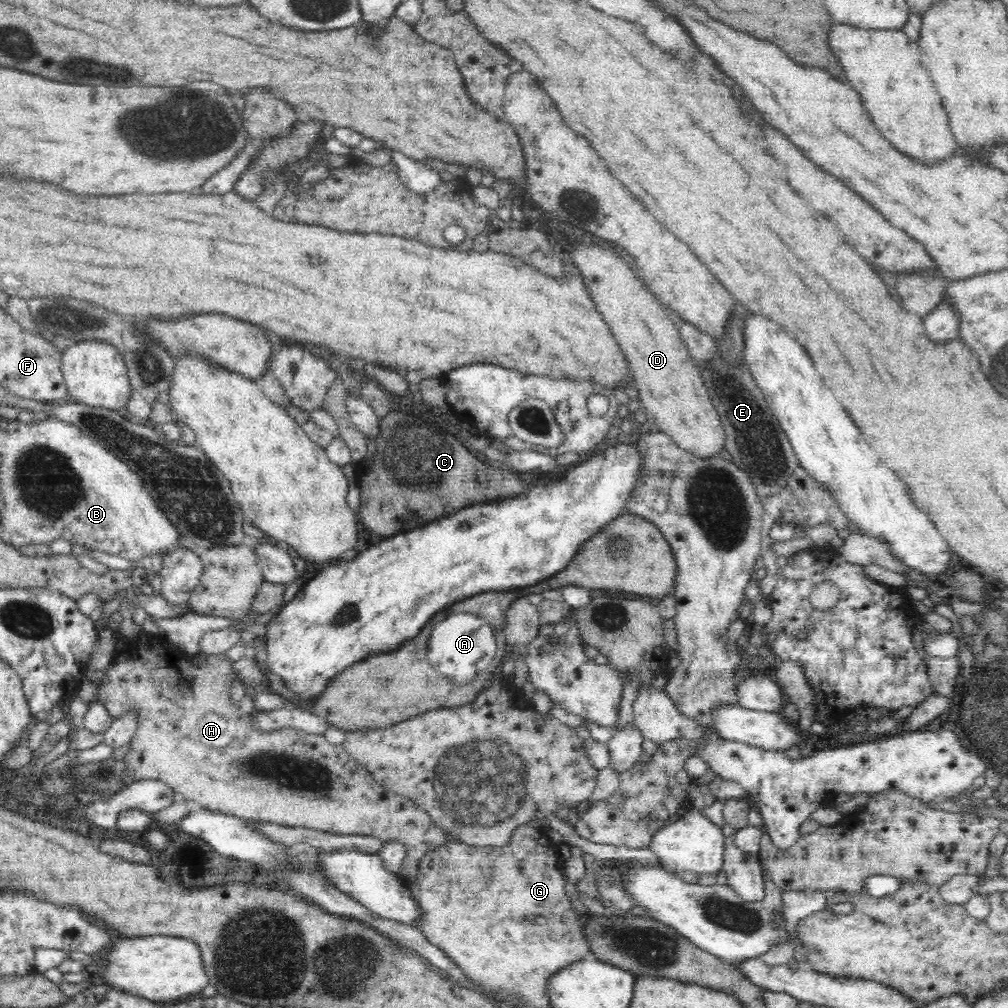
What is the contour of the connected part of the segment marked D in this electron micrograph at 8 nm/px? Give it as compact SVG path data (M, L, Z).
M571 244L564 255L574 263L576 271L581 273L598 314L602 314L602 318L610 326L612 334L616 336L616 342L620 344L622 352L626 354L626 360L632 366L636 388L640 390L640 409L645 413L648 424L668 435L680 448L698 457L710 458L717 455L725 446L725 429L721 425L718 411L712 404L700 370L690 356L678 326L670 322L666 313L667 307L650 292L640 277L639 270L634 271L612 250L594 244Z

